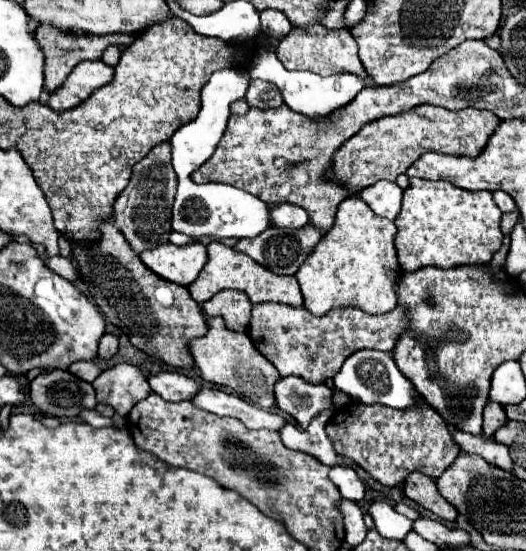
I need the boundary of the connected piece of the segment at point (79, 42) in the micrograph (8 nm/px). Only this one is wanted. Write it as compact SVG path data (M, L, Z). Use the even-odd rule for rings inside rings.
M40 24L36 28L36 40L38 44L44 48L46 54L46 82L44 82L44 90L46 92L54 92L72 72L72 68L78 62L84 60L100 60L102 52L108 46L130 46L136 40L138 34L108 34L108 36L86 36L86 34L74 34L74 32L62 32L60 28L52 26L52 24Z

